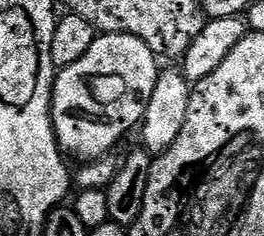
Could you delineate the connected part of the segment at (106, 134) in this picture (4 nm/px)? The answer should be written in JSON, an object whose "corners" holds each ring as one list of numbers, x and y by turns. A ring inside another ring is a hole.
{"corners":[[99,33,95,37,92,48,76,60,76,64,68,64,68,68,58,70,54,80,54,95,50,101,50,115,54,121,54,135,58,137,59,147,67,155,75,154,78,160,93,160,105,158,111,153,110,149,129,132,143,121,148,102,152,99,153,89,156,88,160,73,159,55,131,34]]}

